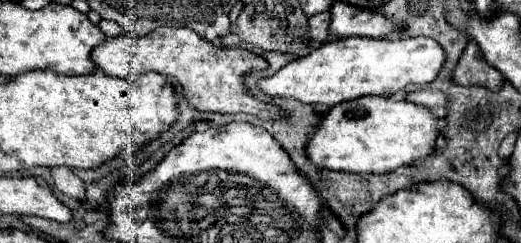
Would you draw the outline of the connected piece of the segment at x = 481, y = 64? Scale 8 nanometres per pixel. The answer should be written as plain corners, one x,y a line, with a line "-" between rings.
470,39
466,45
466,51
460,55
452,71
452,83
454,85
484,85
492,91
498,91
502,85
502,75
498,69
486,63
478,43

